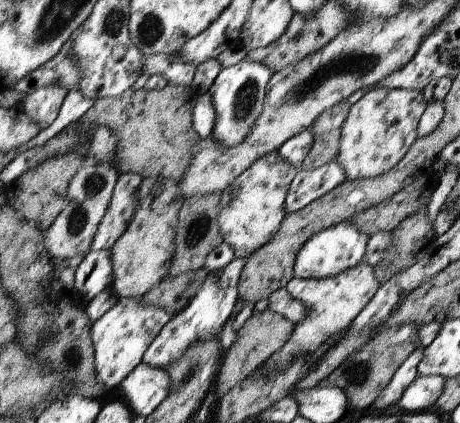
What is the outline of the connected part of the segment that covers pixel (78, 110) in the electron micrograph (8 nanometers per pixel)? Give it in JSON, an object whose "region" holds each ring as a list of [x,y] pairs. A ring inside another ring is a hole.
{"region":[[[75,87],[68,91],[58,117],[52,127],[47,127],[37,137],[37,145],[49,142],[55,135],[63,132],[73,122],[78,121],[93,105],[95,100],[86,99]]]}

